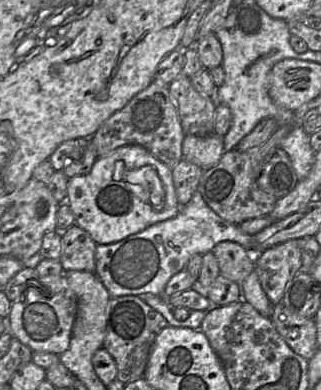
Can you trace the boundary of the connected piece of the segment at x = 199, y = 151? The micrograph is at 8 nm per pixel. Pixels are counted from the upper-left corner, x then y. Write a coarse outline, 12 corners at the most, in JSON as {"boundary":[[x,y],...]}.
{"boundary":[[215,133],[184,136],[183,159],[203,170],[215,166],[224,152]]}

